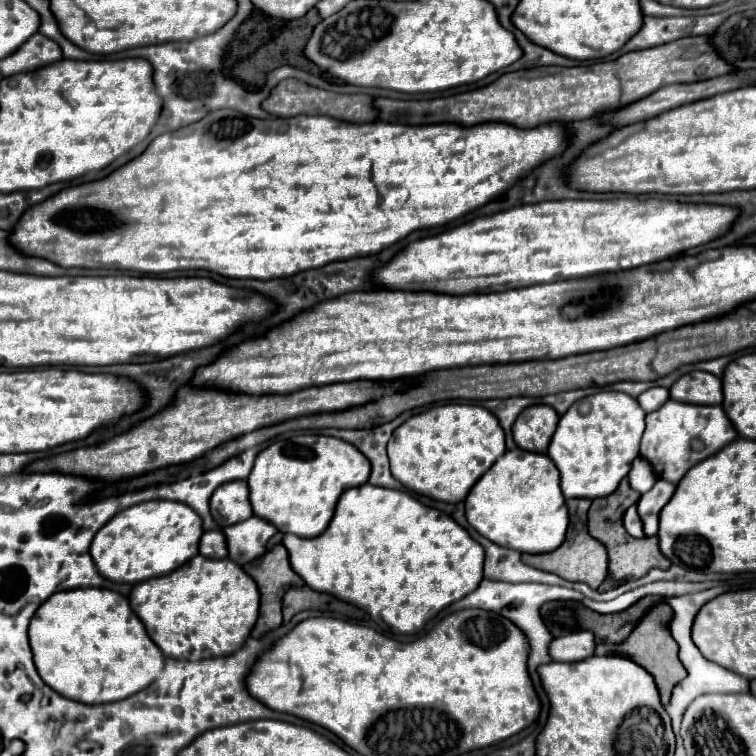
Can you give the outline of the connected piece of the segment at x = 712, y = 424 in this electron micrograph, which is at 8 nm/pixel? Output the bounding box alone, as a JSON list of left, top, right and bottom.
[641,399,737,483]

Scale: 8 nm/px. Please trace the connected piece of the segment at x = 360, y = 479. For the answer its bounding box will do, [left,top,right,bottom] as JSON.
[249,435,371,537]

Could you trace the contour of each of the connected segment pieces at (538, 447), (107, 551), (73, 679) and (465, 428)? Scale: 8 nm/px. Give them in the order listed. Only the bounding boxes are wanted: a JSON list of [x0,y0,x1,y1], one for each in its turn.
[[513,405,559,453],[91,501,201,585],[29,587,165,705],[387,405,505,503]]

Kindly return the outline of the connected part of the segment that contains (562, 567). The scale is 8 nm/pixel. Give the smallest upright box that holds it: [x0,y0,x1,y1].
[523,499,609,589]

